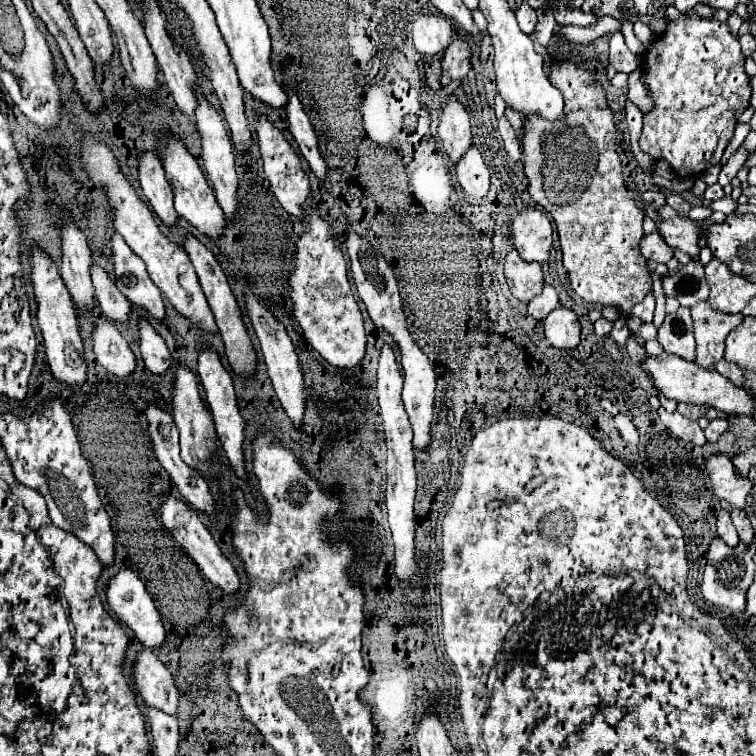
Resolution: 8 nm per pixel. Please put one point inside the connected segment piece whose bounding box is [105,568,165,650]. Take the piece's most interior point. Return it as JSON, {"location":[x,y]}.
{"location":[126,595]}

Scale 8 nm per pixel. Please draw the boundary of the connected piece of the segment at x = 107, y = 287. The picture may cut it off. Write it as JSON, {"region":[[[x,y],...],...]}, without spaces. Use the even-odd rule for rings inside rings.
{"region":[[[95,262],[91,264],[91,282],[93,282],[93,290],[95,290],[95,298],[103,310],[103,314],[111,320],[117,322],[125,322],[127,314],[129,314],[129,300],[117,290],[115,282],[107,276],[107,272],[97,266]]]}

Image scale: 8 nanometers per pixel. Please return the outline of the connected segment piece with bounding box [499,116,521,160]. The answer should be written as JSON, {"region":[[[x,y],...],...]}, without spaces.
{"region":[[[501,116],[501,118],[499,118],[499,134],[501,134],[501,138],[503,138],[503,146],[505,146],[505,150],[509,152],[509,156],[511,156],[513,160],[521,160],[519,138],[517,138],[515,130],[511,128],[507,116]]]}

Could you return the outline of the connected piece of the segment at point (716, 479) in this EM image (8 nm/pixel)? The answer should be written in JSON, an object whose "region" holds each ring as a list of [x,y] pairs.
{"region":[[[723,452],[711,454],[707,460],[707,474],[711,478],[713,494],[719,500],[727,500],[733,508],[745,506],[745,496],[751,492],[753,484],[747,476],[737,474],[731,458]]]}

